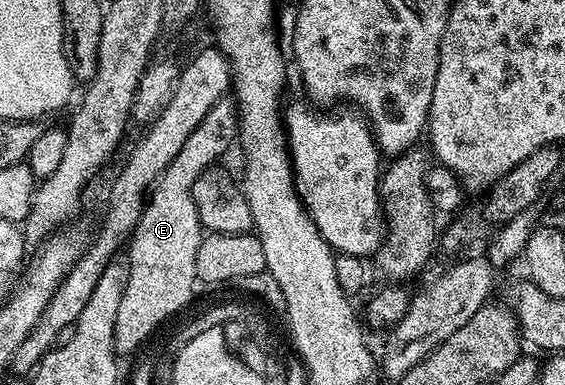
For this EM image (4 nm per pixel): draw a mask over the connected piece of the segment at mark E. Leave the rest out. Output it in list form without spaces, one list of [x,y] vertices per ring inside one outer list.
[[[229,97],[221,98],[208,116],[196,124],[196,132],[184,140],[184,148],[168,164],[148,194],[148,201],[131,233],[128,252],[127,276],[124,294],[117,309],[114,346],[117,353],[132,352],[161,322],[166,322],[177,310],[182,310],[194,298],[196,287],[196,252],[204,237],[193,202],[193,185],[203,172],[215,165],[221,154],[235,149],[239,141],[238,108]]]

